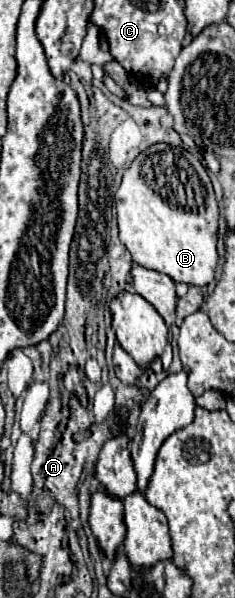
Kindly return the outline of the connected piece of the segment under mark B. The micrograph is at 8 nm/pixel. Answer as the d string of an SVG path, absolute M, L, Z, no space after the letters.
M167 143L141 151L115 193L119 239L137 265L169 275L175 283L209 285L217 267L219 209L201 159Z

